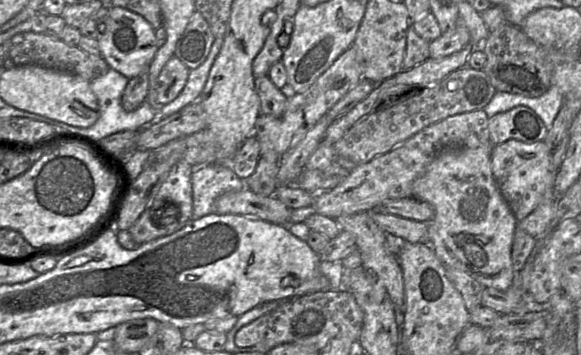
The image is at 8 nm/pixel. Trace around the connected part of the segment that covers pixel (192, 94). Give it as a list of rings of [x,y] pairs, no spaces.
[[[224,37],[215,38],[205,61],[194,69],[190,69],[187,83],[180,94],[161,108],[164,118],[177,113],[188,104],[198,100],[207,82],[211,67],[220,52]]]

